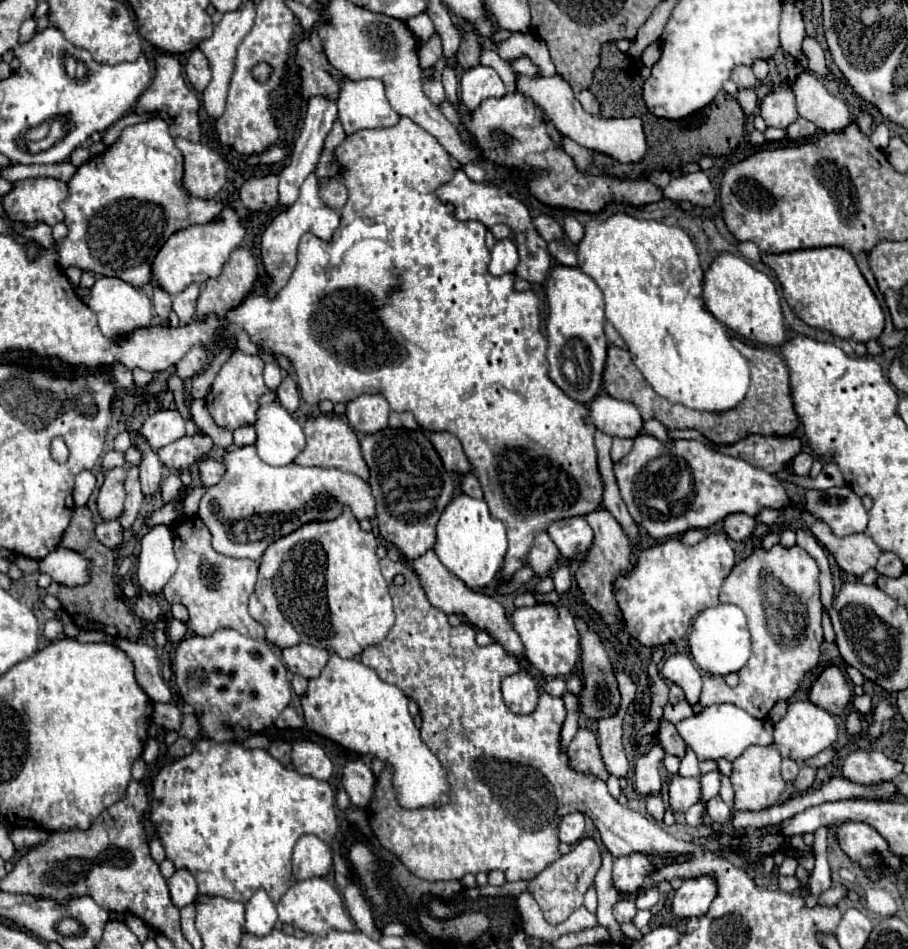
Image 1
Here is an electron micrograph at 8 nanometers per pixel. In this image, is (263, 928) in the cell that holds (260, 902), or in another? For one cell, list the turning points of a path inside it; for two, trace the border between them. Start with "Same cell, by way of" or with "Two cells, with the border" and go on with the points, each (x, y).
Same cell, by way of (259, 924)

